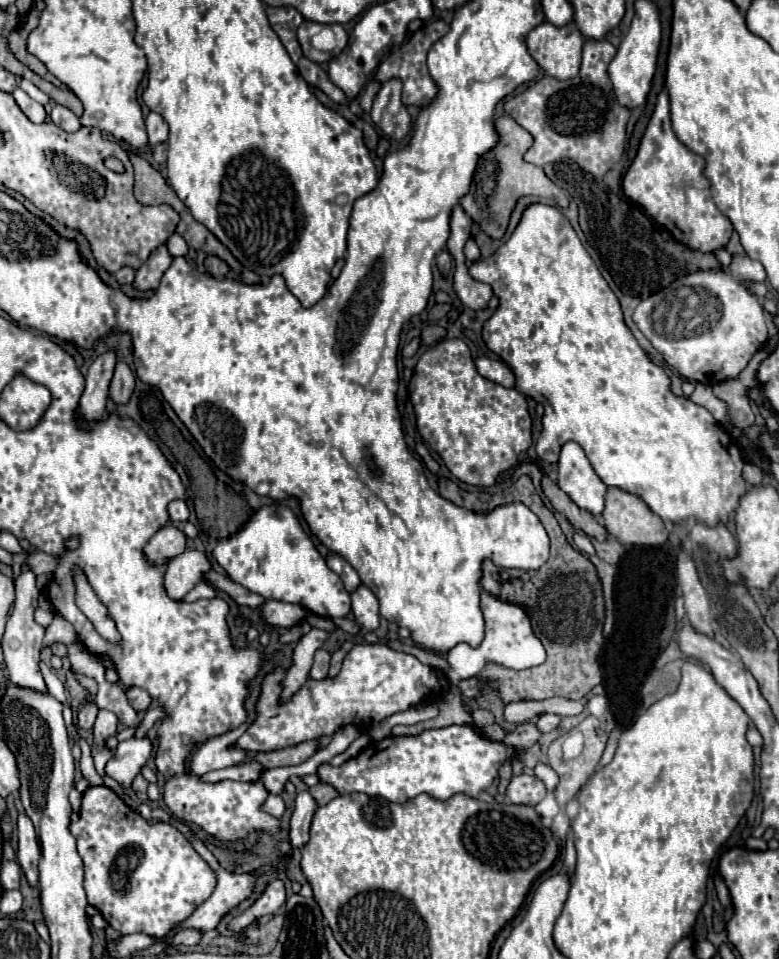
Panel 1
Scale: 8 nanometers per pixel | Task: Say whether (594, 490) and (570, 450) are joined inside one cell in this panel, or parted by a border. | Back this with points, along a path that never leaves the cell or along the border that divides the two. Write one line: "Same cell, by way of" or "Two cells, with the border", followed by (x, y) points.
Same cell, by way of (587, 477)

